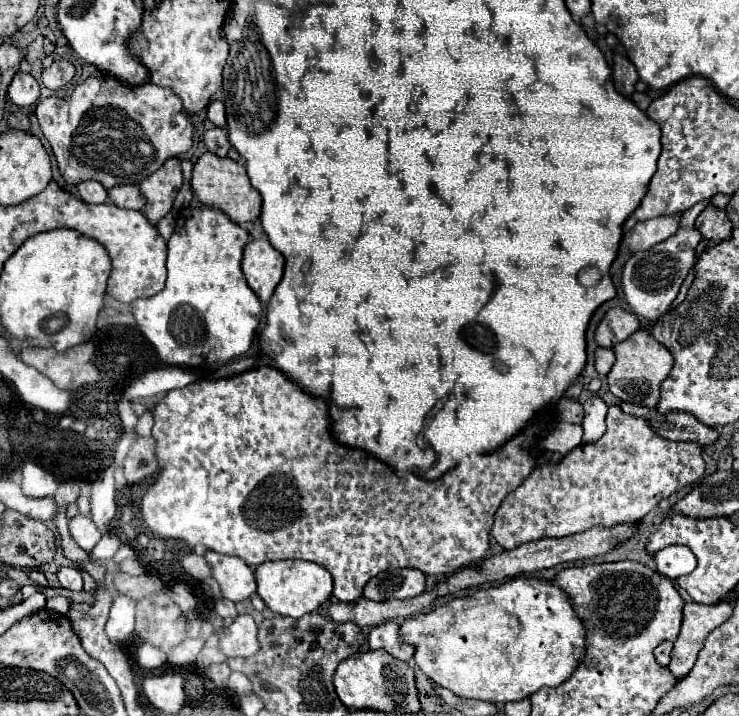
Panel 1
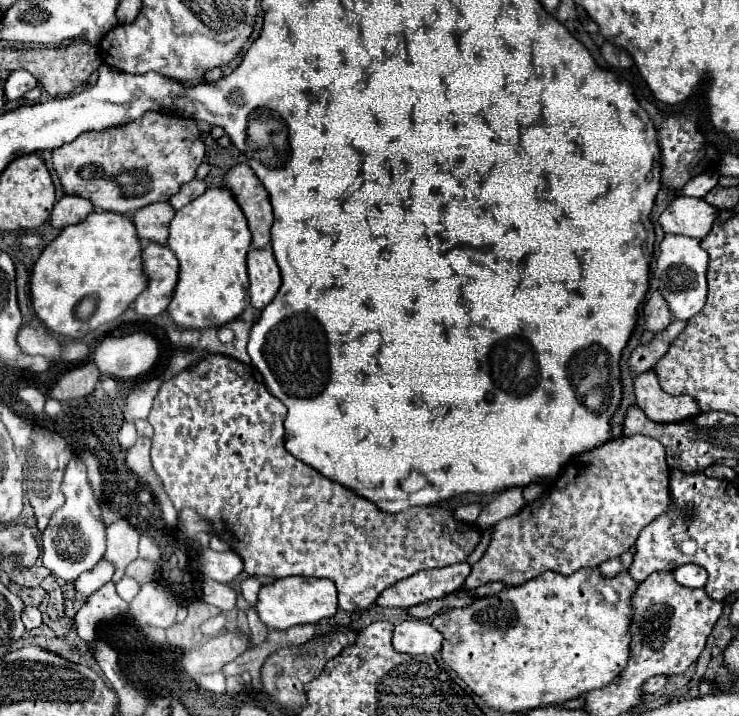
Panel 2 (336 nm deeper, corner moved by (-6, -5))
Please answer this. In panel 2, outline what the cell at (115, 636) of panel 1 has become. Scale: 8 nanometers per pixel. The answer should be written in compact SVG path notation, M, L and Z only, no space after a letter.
M123 577L119 583L117 583L117 595L123 599L123 601L131 601L131 599L135 599L135 595L139 593L139 589L141 589L141 585L139 585L139 581L135 581L133 577Z

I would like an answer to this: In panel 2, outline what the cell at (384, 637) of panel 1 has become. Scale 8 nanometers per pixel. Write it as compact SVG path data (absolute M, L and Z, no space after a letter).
M407 619L393 631L393 649L409 655L433 655L441 649L443 635L423 619Z

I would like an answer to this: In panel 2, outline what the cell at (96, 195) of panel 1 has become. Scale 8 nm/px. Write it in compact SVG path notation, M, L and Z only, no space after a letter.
M63 195L53 207L51 225L57 227L57 229L65 229L69 225L75 225L75 223L83 221L91 211L93 211L93 205L85 197Z

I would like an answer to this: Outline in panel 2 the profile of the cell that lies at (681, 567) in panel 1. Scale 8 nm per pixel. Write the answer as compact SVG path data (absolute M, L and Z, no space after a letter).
M693 563L681 565L679 569L673 571L673 575L675 575L677 583L681 583L685 587L705 587L705 583L707 583L707 571Z

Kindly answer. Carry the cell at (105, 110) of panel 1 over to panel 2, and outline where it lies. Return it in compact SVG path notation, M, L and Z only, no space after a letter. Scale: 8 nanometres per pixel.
M151 111L145 113L139 121L131 121L131 125L117 125L115 129L83 133L83 137L61 145L53 151L53 165L67 195L81 195L91 199L95 211L113 211L123 215L155 201L169 201L169 197L175 195L185 183L195 179L195 171L203 163L203 157L205 145L199 139L195 119Z

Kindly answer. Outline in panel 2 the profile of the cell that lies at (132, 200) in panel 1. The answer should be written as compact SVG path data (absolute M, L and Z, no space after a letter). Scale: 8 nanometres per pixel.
M155 203L155 205L147 205L147 209L135 211L133 225L139 237L165 245L173 215L175 215L175 209L169 203Z

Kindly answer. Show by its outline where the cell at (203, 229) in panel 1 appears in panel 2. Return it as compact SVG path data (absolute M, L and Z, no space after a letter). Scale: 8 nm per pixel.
M211 187L175 213L169 225L167 247L179 261L179 281L167 315L177 327L219 327L235 321L249 307L249 277L245 263L249 245L251 233L247 229L247 219L227 189Z

